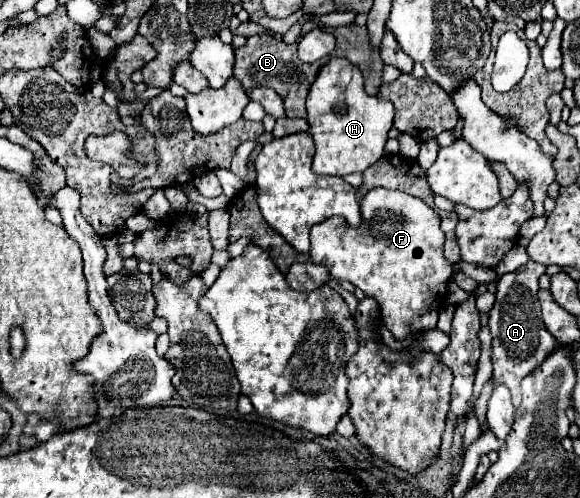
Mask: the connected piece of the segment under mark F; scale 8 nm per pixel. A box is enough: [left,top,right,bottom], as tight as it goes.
[310,188,451,340]

